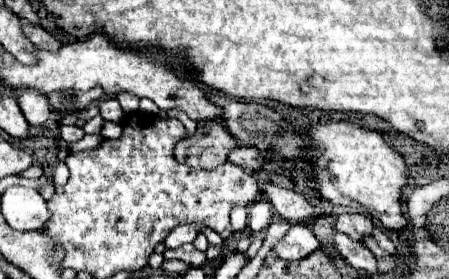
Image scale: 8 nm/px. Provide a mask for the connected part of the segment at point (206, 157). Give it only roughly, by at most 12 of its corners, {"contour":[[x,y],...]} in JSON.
{"contour":[[216,120],[178,142],[174,156],[192,168],[216,168],[238,140]]}

